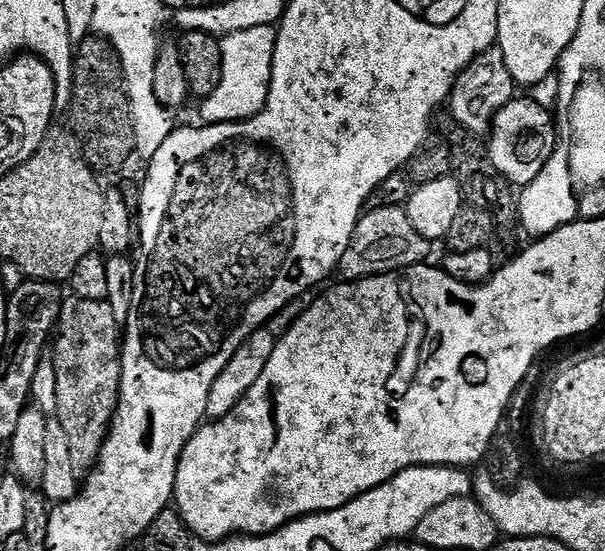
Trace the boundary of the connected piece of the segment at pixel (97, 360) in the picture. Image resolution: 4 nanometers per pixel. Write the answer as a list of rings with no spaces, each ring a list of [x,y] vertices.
[[[69,297],[63,300],[60,308],[60,322],[58,330],[54,335],[54,351],[56,347],[56,356],[52,359],[52,367],[56,370],[56,387],[54,394],[58,397],[58,409],[55,418],[60,420],[62,429],[66,429],[66,437],[70,440],[70,457],[72,458],[74,469],[77,473],[87,473],[96,466],[96,462],[100,459],[102,453],[102,445],[108,440],[108,431],[112,428],[112,416],[116,414],[116,406],[120,400],[120,352],[122,350],[122,327],[116,322],[114,317],[114,309],[110,309],[110,305],[102,300],[84,300],[77,297]]]

